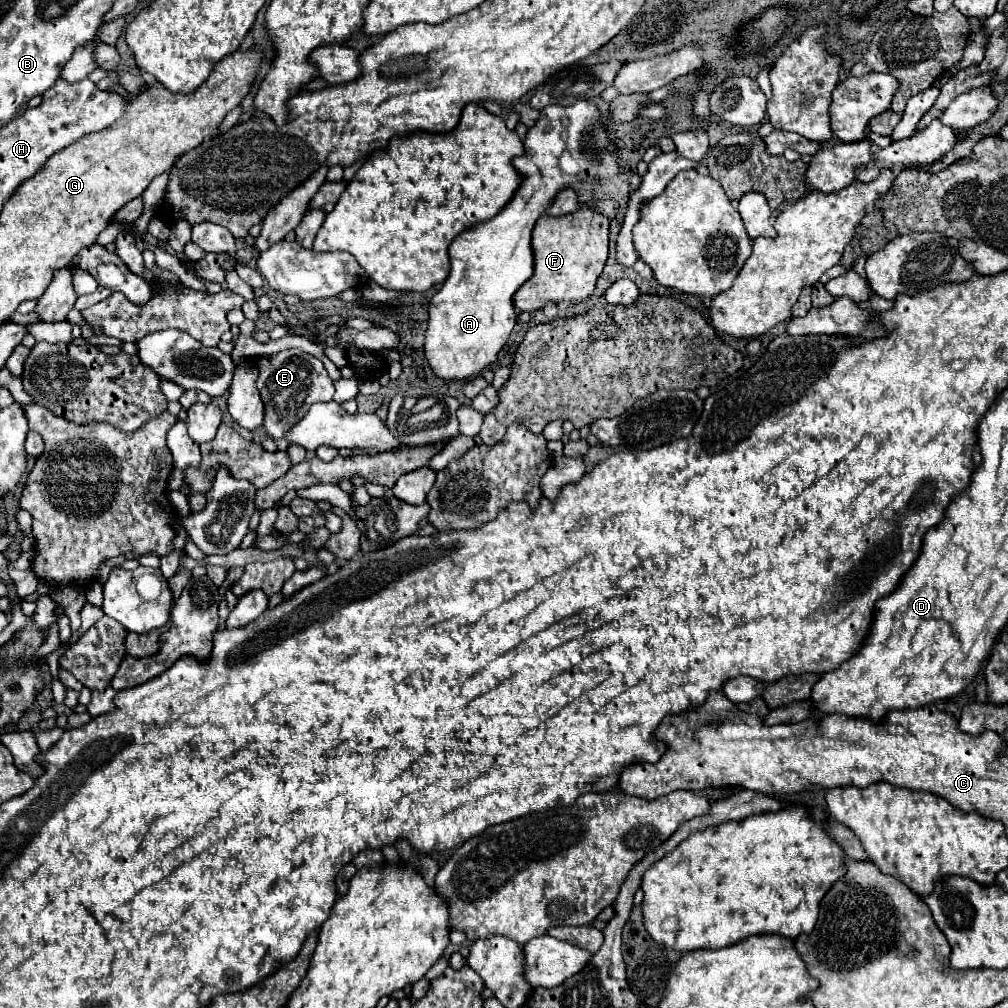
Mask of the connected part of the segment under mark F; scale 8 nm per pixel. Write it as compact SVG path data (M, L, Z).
M584 207L562 217L542 215L532 231L532 247L534 275L516 291L516 309L532 313L542 309L546 301L580 303L592 295L608 257L608 217Z

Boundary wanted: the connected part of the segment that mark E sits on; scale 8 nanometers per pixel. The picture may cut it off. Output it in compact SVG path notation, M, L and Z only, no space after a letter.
M286 349L274 355L264 355L256 359L260 367L260 377L256 381L258 391L264 401L264 431L280 439L284 433L294 427L316 401L332 401L334 387L328 377L328 371L320 359L300 349Z

